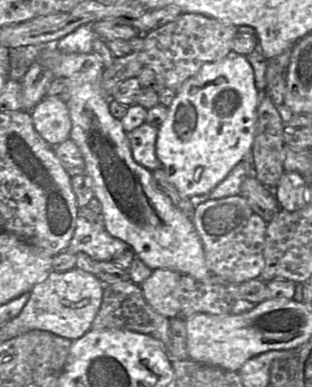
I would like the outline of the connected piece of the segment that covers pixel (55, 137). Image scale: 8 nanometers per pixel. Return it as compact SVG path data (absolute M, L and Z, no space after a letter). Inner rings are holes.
M45 96L31 111L31 118L37 132L51 146L70 138L72 122L63 100Z

